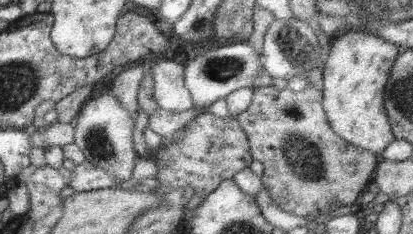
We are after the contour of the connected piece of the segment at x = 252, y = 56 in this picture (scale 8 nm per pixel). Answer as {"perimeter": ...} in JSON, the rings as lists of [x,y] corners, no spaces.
{"perimeter":[[[246,41],[225,42],[187,61],[184,66],[184,85],[195,105],[210,105],[237,88],[252,86],[262,70],[262,61],[261,51],[258,53]]]}

